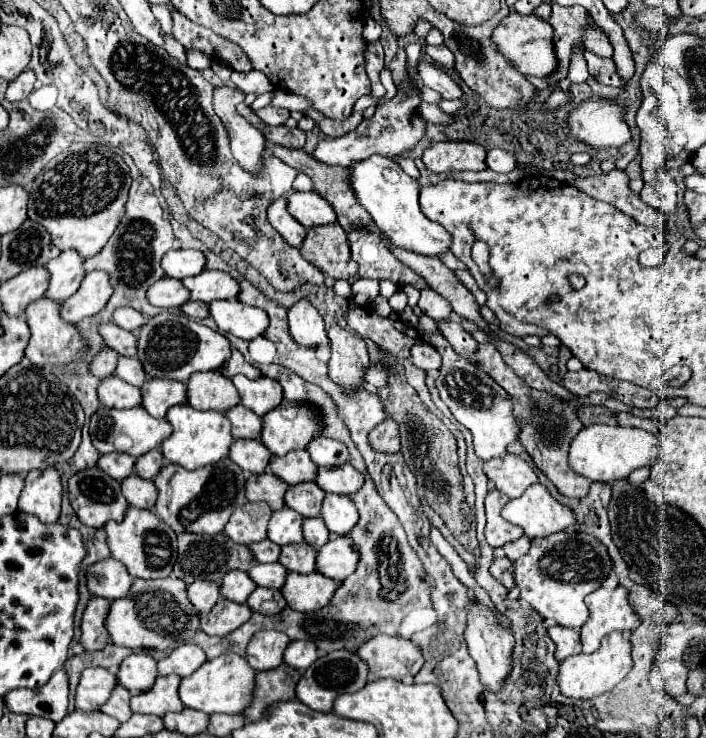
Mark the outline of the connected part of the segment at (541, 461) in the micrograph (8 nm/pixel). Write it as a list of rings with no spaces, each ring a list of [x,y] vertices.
[[[478,343],[476,353],[472,353],[470,361],[474,365],[478,365],[480,369],[484,369],[512,399],[514,407],[512,413],[518,419],[520,425],[520,433],[518,433],[518,441],[524,445],[526,453],[532,457],[534,465],[556,485],[556,489],[566,495],[566,497],[574,497],[574,499],[582,499],[588,495],[590,489],[590,481],[584,481],[584,477],[576,477],[568,465],[568,447],[572,443],[572,439],[578,435],[578,431],[582,429],[582,423],[578,419],[578,409],[582,405],[602,405],[608,407],[612,413],[632,413],[638,417],[658,417],[656,409],[636,409],[636,407],[628,407],[616,399],[612,399],[606,393],[592,393],[588,397],[576,397],[574,401],[562,401],[546,391],[538,391],[528,387],[520,377],[516,377],[516,373],[504,363],[504,359],[500,357],[500,353],[496,351],[494,345],[490,343]]]

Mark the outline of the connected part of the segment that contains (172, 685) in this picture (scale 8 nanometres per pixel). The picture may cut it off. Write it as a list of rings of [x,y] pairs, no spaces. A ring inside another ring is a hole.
[[[176,675],[158,677],[150,691],[144,691],[130,699],[130,707],[142,707],[142,709],[132,709],[132,711],[134,713],[152,713],[152,715],[162,717],[168,711],[184,709],[182,701],[178,697],[178,685],[180,685],[180,677],[176,677]]]

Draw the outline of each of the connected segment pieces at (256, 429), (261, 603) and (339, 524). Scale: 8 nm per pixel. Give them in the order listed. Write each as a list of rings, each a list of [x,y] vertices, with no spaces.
[[[236,405],[224,413],[232,423],[232,437],[234,439],[260,439],[260,425],[262,419],[256,417],[244,405]]]
[[[258,587],[250,593],[250,597],[246,599],[246,605],[262,615],[276,615],[280,613],[286,605],[284,605],[284,597],[280,595],[278,589],[264,589]]]
[[[326,495],[322,501],[320,519],[326,523],[330,533],[346,535],[352,525],[356,525],[356,507],[352,505],[352,499],[348,495]]]

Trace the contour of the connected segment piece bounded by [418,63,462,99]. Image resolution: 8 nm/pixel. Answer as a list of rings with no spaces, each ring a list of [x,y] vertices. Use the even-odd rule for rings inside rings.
[[[418,63],[418,77],[426,87],[440,93],[442,99],[460,99],[462,97],[462,89],[440,67],[434,67],[428,63]]]

